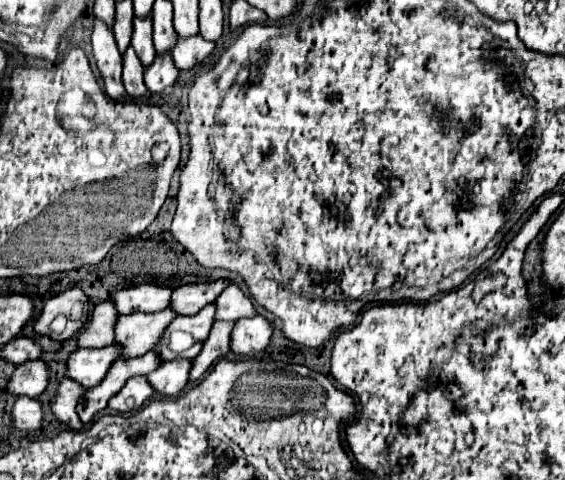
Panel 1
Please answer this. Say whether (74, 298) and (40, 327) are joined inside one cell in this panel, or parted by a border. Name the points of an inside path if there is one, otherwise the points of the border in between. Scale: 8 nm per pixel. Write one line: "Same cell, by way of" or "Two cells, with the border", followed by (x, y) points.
Same cell, by way of (48, 318)

